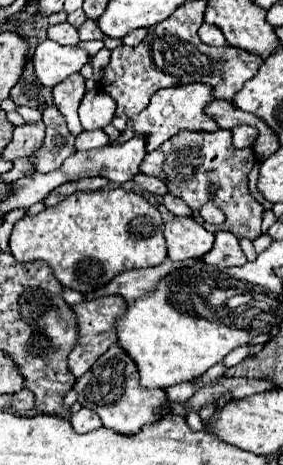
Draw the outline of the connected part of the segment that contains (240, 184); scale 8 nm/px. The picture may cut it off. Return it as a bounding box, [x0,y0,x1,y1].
[140,129,264,241]

